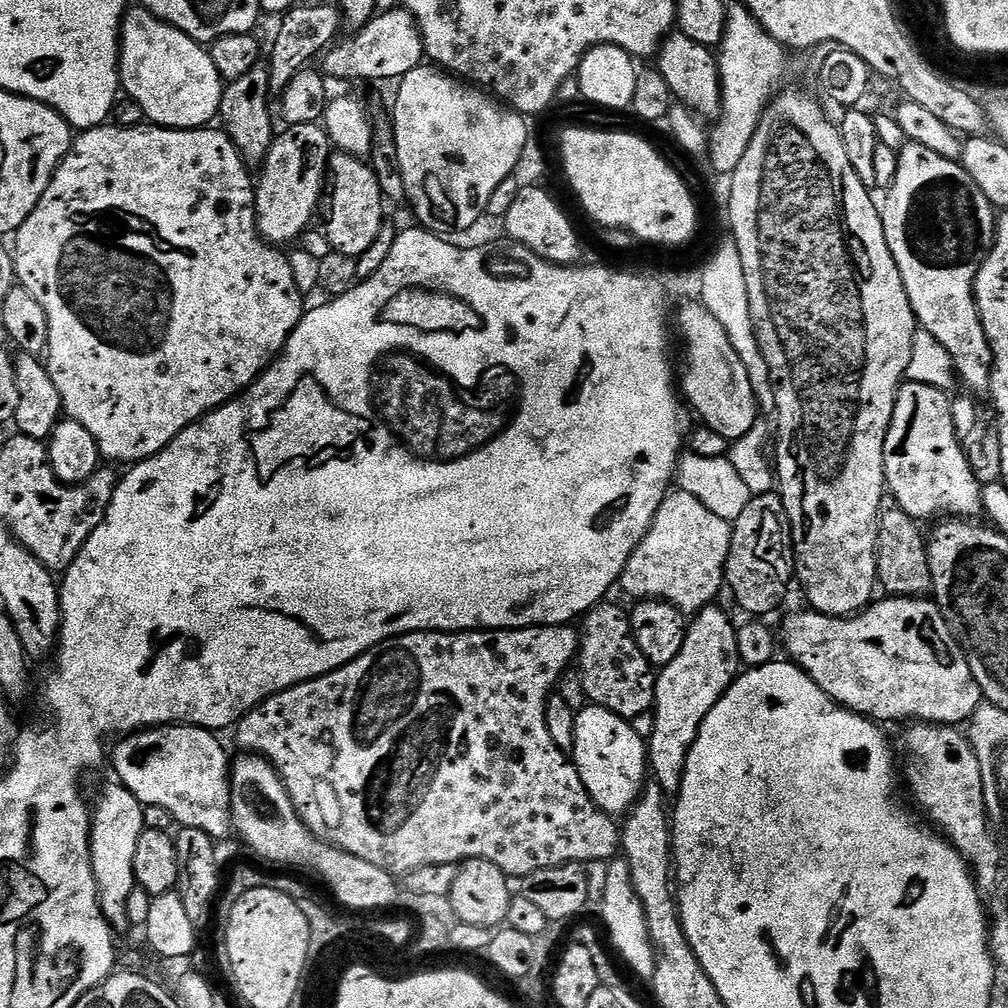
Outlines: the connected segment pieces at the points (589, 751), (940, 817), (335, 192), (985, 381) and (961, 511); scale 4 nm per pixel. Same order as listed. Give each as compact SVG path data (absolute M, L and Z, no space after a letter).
M593 703L576 714L570 759L592 801L613 818L631 812L650 776L646 741L633 730L629 721Z
M913 723L912 728L904 736L904 760L902 756L902 780L908 783L908 792L915 807L926 817L929 825L935 826L961 852L964 861L972 869L976 883L981 889L987 890L996 884L1000 876L1000 848L992 837L993 825L988 818L986 802L983 798L982 771L979 769L978 758L972 749L967 735L959 727L943 724Z
M337 151L328 161L327 171L330 173L330 188L332 184L332 209L328 212L328 228L326 235L331 244L331 251L344 255L358 257L366 250L370 250L370 242L378 238L378 230L386 223L384 204L386 197L380 191L380 180L372 170L371 163L361 157L352 156L349 152Z
M906 143L904 148L898 152L898 174L894 174L894 182L886 189L888 196L882 200L882 211L880 217L884 223L884 233L886 242L890 246L890 254L894 254L894 262L898 266L898 274L902 274L902 282L906 286L906 294L910 298L910 306L916 315L916 323L923 331L934 334L938 342L952 355L952 364L956 367L956 374L961 385L965 384L967 391L972 394L976 392L987 393L992 387L992 351L990 342L986 338L986 330L980 321L980 311L976 305L976 279L978 270L984 265L984 259L988 257L988 251L992 249L992 244L996 240L996 222L998 219L997 209L993 208L990 198L978 190L974 178L965 170L963 164L942 158L942 154L934 154L934 150L926 150L926 146L921 144Z
M909 380L901 385L896 395L894 415L884 443L885 487L889 495L894 496L895 505L915 520L934 516L968 520L983 513L983 485L976 480L961 439L954 430L951 401L951 397L943 389Z

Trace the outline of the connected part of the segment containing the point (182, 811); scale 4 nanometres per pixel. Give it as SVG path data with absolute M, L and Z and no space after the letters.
M169 724L159 728L145 728L141 731L125 735L119 741L120 744L116 749L111 749L110 764L112 760L112 768L116 771L115 779L123 784L126 790L130 790L130 794L134 794L134 798L138 798L141 804L145 806L162 806L162 810L166 810L166 814L170 814L173 821L180 828L193 828L194 830L202 830L206 834L210 834L213 838L221 838L227 832L233 831L232 826L232 789L230 787L230 756L224 753L224 748L220 745L220 740L215 731L206 728L195 728L192 724Z

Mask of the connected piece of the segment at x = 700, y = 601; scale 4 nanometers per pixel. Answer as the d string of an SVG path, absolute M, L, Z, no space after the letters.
M681 490L669 491L646 538L642 538L634 554L630 554L630 562L626 562L626 570L620 576L619 591L633 596L631 599L636 602L665 600L682 613L697 614L716 600L714 598L719 594L720 587L721 590L725 587L724 567L730 552L731 534L732 524L712 514L698 498Z

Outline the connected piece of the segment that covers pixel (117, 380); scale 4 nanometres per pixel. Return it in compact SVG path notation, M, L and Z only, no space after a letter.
M143 122L137 128L108 128L101 126L81 131L72 141L72 149L64 155L64 160L57 166L52 181L49 182L47 190L42 194L38 206L22 222L22 226L14 233L16 248L14 247L14 267L16 269L16 279L19 287L30 290L34 298L42 305L42 310L46 310L46 322L50 322L50 334L48 335L48 346L46 349L46 367L58 394L62 398L62 412L67 419L78 422L90 430L90 434L96 440L96 445L100 451L101 457L105 461L117 460L123 466L131 466L139 461L148 460L152 456L157 456L167 446L167 444L182 430L186 430L190 425L201 420L203 416L208 415L216 408L230 400L235 400L244 389L249 388L251 384L268 369L268 365L276 359L284 350L292 331L300 324L300 319L304 317L306 303L304 296L300 293L300 284L296 281L296 272L292 269L292 264L283 256L279 247L273 246L263 239L260 231L256 229L256 193L254 191L254 176L250 173L249 165L245 164L244 159L240 157L240 151L234 146L234 142L228 137L227 132L216 126L207 128L162 128L159 124Z

